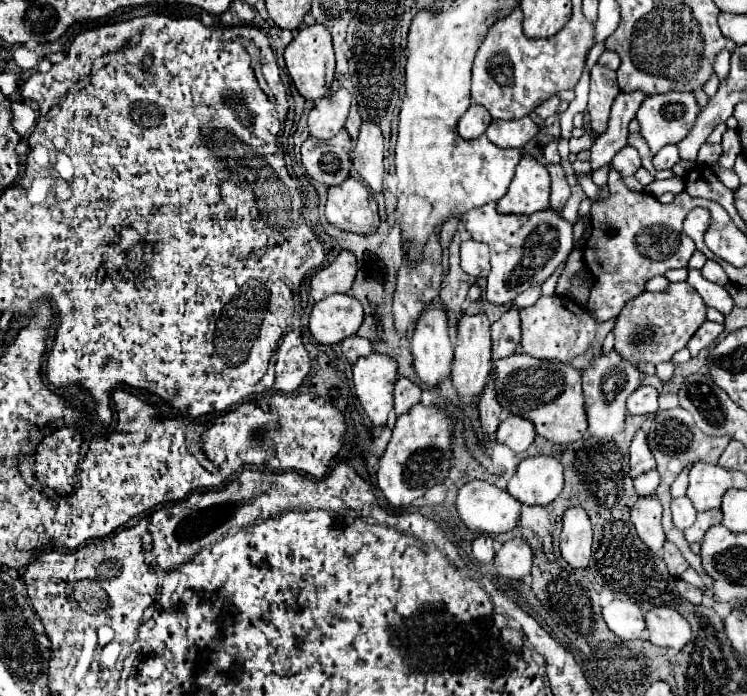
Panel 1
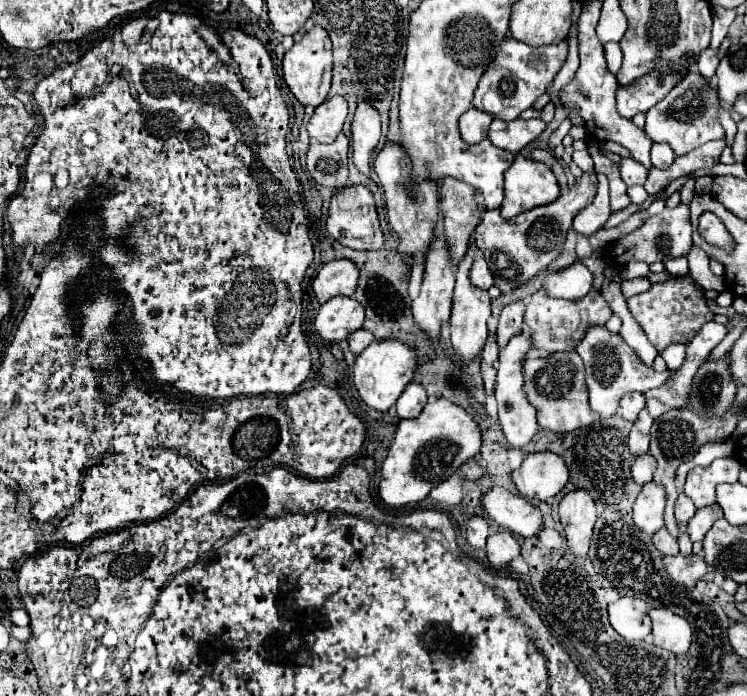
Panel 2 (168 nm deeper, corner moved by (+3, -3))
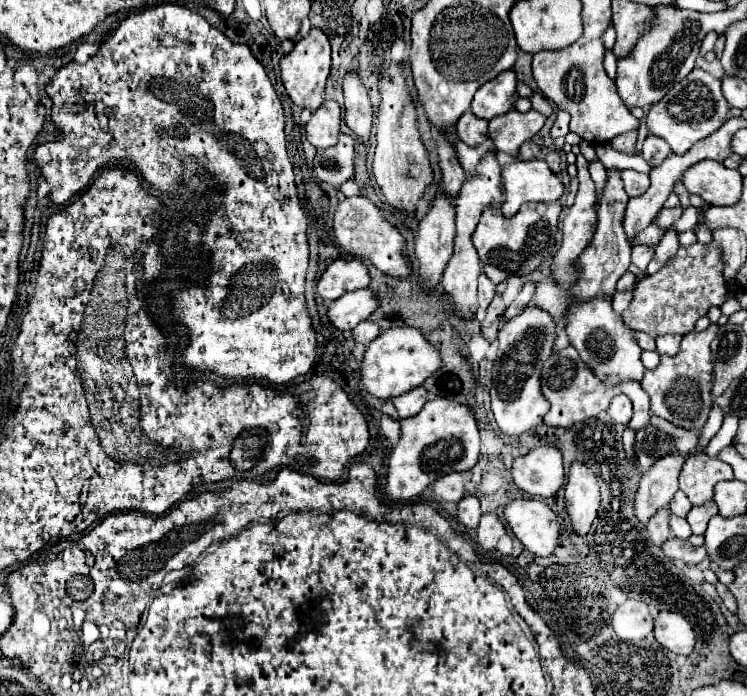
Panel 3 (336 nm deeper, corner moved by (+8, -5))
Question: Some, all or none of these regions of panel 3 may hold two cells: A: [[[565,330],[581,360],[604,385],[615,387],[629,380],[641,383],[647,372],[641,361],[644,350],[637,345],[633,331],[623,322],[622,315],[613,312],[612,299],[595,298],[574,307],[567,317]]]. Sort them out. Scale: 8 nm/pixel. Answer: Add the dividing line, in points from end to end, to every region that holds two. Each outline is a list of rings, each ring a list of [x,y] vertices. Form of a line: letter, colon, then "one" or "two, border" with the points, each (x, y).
A: one

